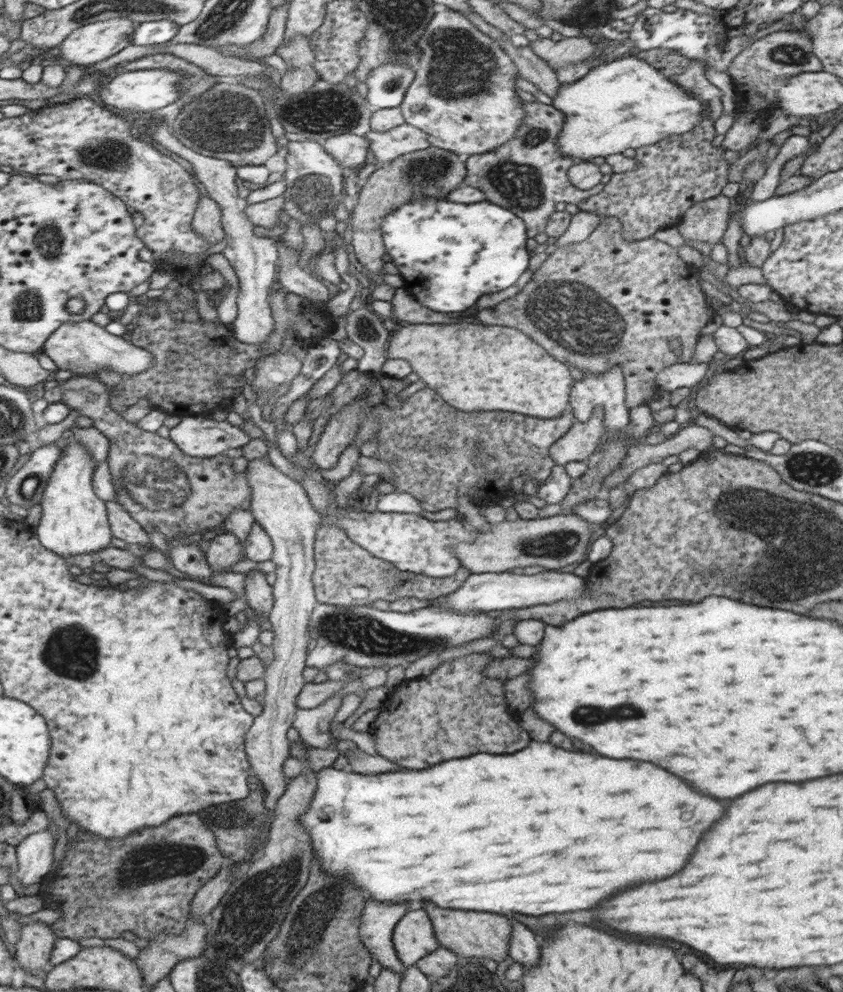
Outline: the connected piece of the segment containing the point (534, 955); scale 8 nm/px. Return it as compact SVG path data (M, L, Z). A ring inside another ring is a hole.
M520 922L511 923L511 934L509 935L510 947L508 953L514 962L521 963L523 967L534 967L540 961L540 942L534 936L532 930L528 930Z

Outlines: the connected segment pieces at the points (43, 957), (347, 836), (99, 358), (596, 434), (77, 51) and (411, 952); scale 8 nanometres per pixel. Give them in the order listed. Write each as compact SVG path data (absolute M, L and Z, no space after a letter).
M30 921L22 926L20 939L14 946L18 966L24 966L30 972L40 972L44 966L53 966L50 964L50 953L57 940L56 932L48 924Z
M531 739L526 750L518 750L514 754L474 754L468 758L454 758L450 762L442 762L428 770L406 770L406 772L388 773L354 773L349 769L338 770L333 766L324 767L317 775L317 789L310 807L300 820L303 828L310 835L313 857L320 856L322 871L346 876L356 882L361 890L366 890L367 899L376 898L380 902L402 902L402 900L432 900L442 908L454 910L482 910L504 915L506 912L520 914L548 914L548 912L572 912L572 910L588 910L610 896L638 886L646 882L664 880L676 872L680 872L692 852L696 850L698 840L706 830L716 824L726 812L726 802L718 802L702 792L696 792L690 784L680 780L678 776L650 764L638 760L614 760L604 756L594 756L586 752L568 752L550 742Z
M92 320L83 322L62 324L48 339L42 350L59 368L59 370L70 370L72 373L90 373L102 370L110 370L121 373L136 374L154 365L154 354L143 350L134 343L127 342L120 336L109 334L105 328L94 324Z
M598 406L586 422L574 422L562 438L550 445L554 465L565 467L568 462L590 462L594 453L600 450L604 433L604 412L602 406Z
M120 17L81 26L59 44L58 58L68 65L90 69L90 64L102 62L132 44L137 26L133 19Z
M408 910L398 921L393 930L393 944L406 968L440 946L433 930L432 920L424 910Z

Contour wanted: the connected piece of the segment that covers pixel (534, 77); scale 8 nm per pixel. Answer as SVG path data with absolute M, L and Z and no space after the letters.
M503 37L498 43L515 62L517 72L524 80L532 82L546 96L550 96L552 99L556 96L556 92L561 86L556 71L550 67L548 62L540 58L531 46L518 48L509 39L504 40Z

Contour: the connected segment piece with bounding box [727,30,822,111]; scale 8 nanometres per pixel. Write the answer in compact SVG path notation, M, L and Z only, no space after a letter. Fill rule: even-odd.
M777 31L750 43L728 65L727 74L732 78L737 94L755 91L763 95L770 110L778 104L778 90L788 78L805 72L822 70L820 58L814 56L811 38L806 31Z

